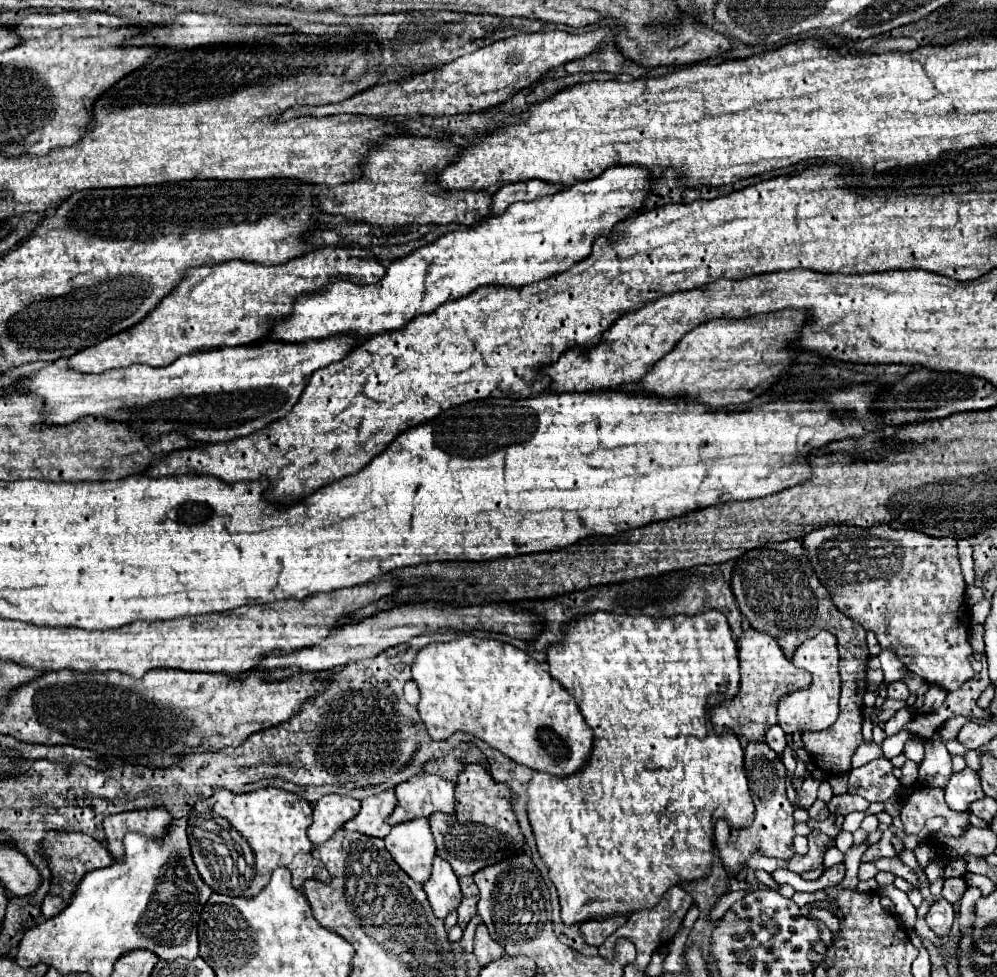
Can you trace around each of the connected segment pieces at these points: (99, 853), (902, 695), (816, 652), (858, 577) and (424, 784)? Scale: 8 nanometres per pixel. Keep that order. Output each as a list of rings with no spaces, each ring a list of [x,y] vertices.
[[[48,832],[46,842],[44,842],[44,852],[52,870],[52,886],[50,886],[50,894],[44,898],[42,904],[42,914],[46,918],[52,918],[56,914],[60,914],[64,910],[64,906],[68,906],[68,902],[72,900],[72,894],[76,892],[76,886],[80,884],[80,878],[84,878],[84,874],[96,870],[96,868],[106,868],[114,862],[112,854],[108,854],[106,846],[98,840],[94,840],[92,836],[80,834],[80,832]]]
[[[892,682],[888,686],[888,698],[894,698],[894,700],[906,700],[910,696],[910,690],[904,682]]]
[[[822,630],[818,636],[806,640],[794,654],[794,666],[804,668],[812,674],[812,686],[788,694],[778,704],[778,724],[786,734],[826,730],[838,718],[838,698],[840,698],[840,674],[838,674],[838,648],[836,636]]]
[[[828,526],[806,534],[804,550],[838,610],[864,630],[872,630],[882,648],[892,650],[910,672],[918,674],[928,684],[944,686],[948,692],[960,688],[974,676],[970,664],[972,648],[968,644],[970,616],[966,612],[966,584],[954,538],[932,538],[916,530],[894,530],[890,526]]]
[[[416,774],[408,782],[396,786],[398,806],[390,814],[388,824],[396,826],[400,822],[410,822],[412,818],[428,818],[434,812],[454,814],[454,784],[432,776],[432,774]]]

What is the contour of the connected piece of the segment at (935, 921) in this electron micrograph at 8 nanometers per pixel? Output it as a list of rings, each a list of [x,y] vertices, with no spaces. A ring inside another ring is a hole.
[[[938,898],[938,900],[930,906],[930,910],[928,910],[928,914],[926,914],[926,922],[928,922],[928,926],[930,926],[936,934],[946,936],[946,934],[950,932],[950,928],[952,928],[952,922],[954,922],[952,904],[950,904],[946,898]]]

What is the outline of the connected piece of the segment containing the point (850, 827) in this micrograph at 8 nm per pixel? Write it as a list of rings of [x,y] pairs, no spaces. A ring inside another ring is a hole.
[[[853,812],[848,814],[848,816],[844,817],[844,822],[841,831],[854,833],[860,827],[860,824],[864,818],[865,818],[864,812]]]

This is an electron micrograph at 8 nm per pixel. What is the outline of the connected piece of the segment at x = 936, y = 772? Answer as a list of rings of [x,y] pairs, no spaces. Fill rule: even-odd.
[[[928,740],[926,758],[920,764],[920,782],[944,790],[950,776],[952,776],[952,758],[946,746],[942,744],[942,740]]]

